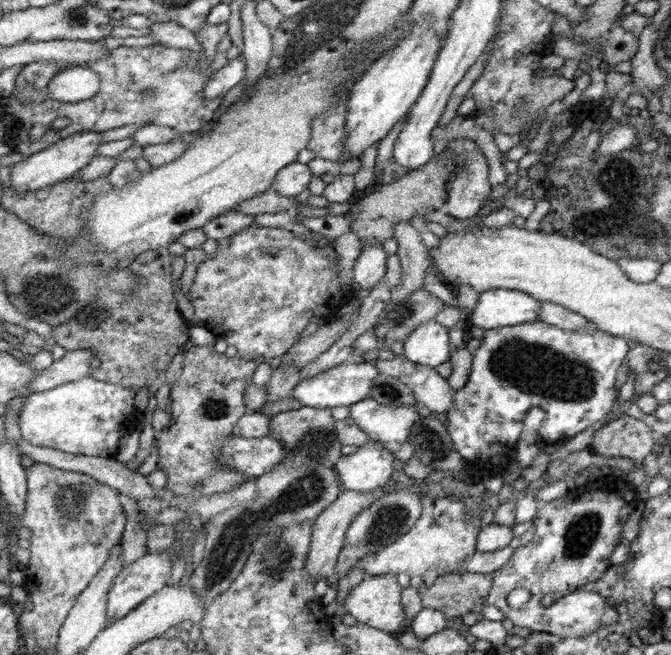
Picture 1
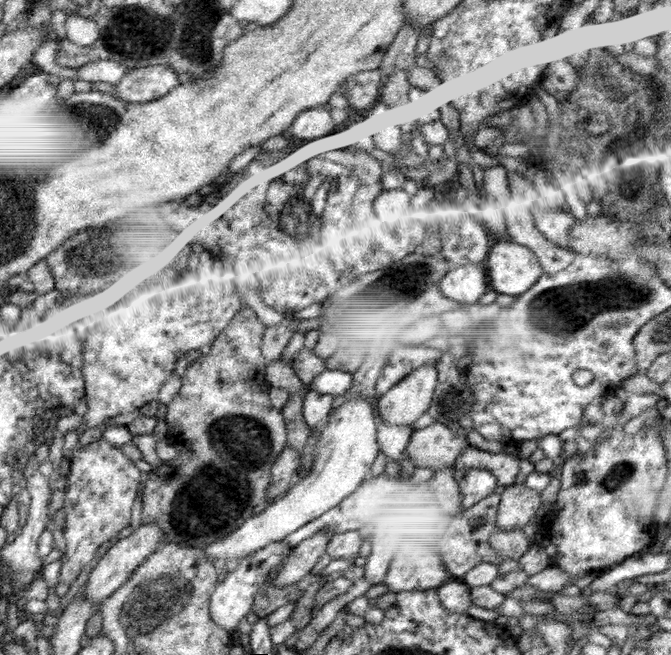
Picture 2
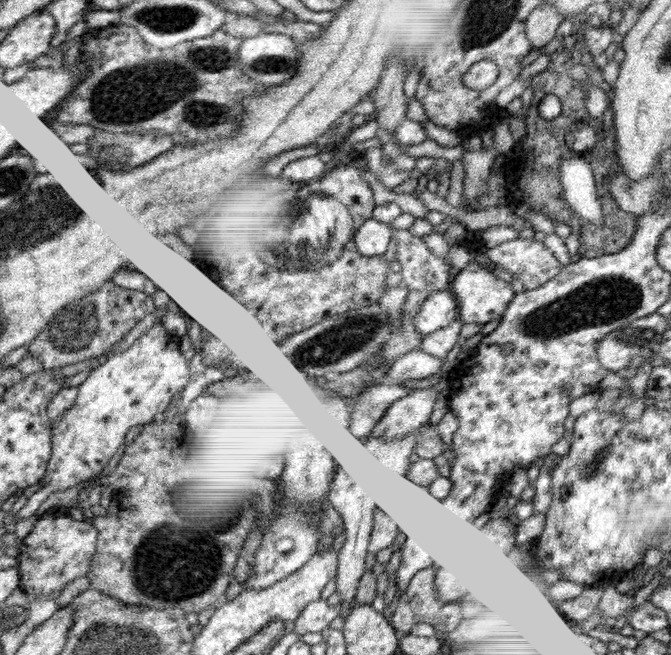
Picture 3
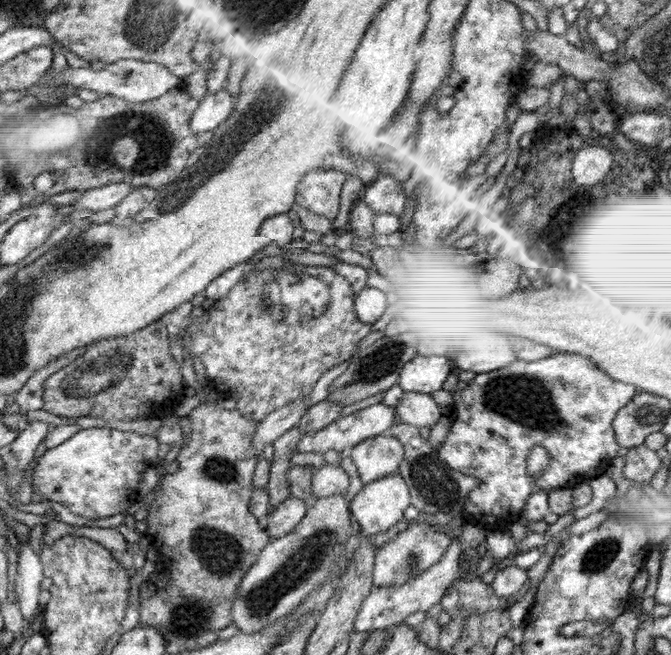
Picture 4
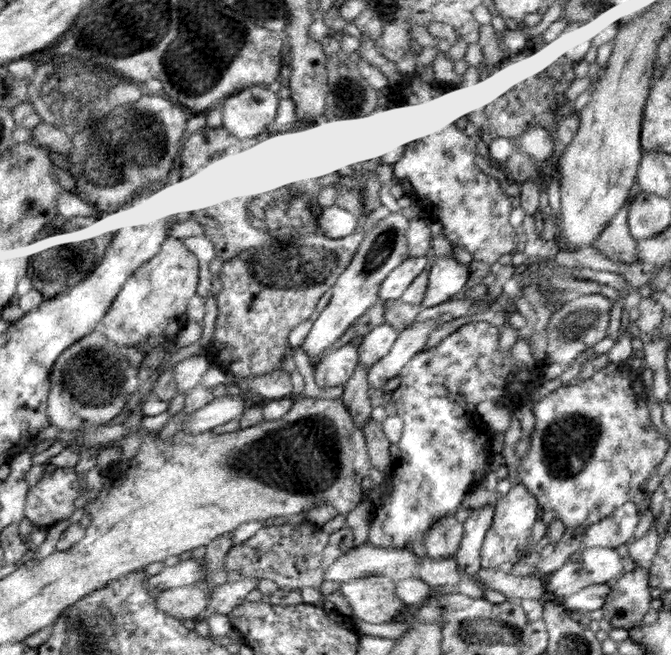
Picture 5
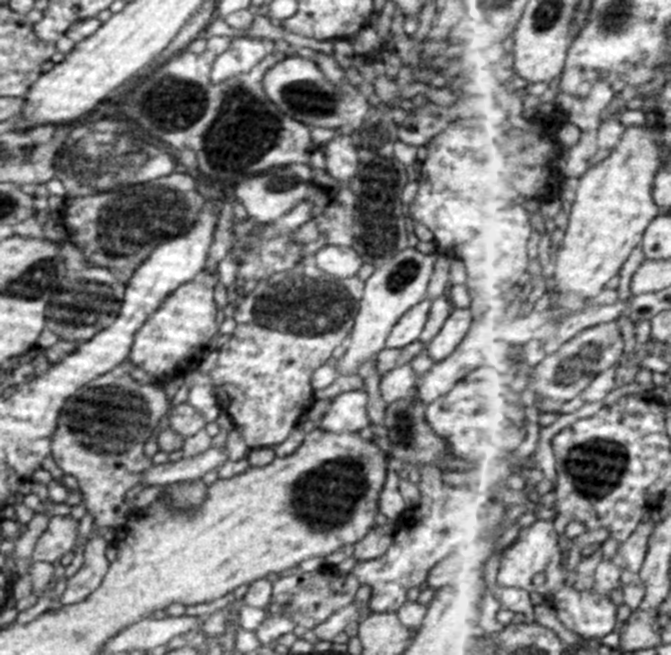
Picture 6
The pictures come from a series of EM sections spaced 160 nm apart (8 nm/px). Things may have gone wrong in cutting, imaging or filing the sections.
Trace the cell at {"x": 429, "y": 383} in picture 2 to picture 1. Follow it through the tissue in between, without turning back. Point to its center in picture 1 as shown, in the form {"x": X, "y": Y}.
{"x": 371, "y": 467}

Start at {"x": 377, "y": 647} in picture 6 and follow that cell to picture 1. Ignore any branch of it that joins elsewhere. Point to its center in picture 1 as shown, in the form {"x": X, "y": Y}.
{"x": 377, "y": 603}

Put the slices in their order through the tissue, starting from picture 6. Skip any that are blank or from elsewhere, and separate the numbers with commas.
6, 5, 3, 2, 4, 1

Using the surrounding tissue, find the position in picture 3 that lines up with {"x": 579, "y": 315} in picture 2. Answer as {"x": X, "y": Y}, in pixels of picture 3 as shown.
{"x": 557, "y": 330}

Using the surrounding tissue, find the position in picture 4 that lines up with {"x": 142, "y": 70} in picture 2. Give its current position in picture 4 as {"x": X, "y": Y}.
{"x": 113, "y": 195}

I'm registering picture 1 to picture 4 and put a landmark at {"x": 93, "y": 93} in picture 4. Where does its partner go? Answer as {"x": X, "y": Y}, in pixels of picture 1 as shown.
{"x": 113, "y": 42}

